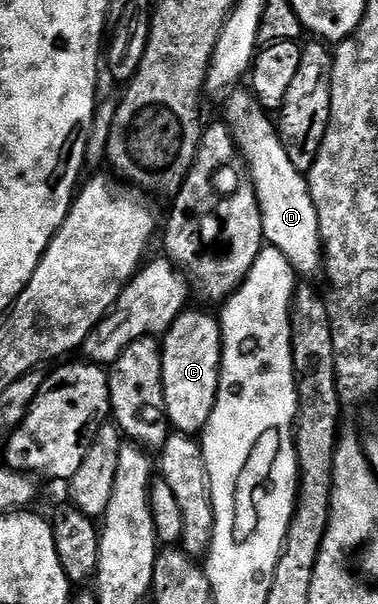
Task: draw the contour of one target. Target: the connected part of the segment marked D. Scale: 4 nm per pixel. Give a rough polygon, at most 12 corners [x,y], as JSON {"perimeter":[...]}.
{"perimeter":[[251,90],[226,122],[252,173],[265,240],[297,276],[321,274],[324,237],[305,172]]}

